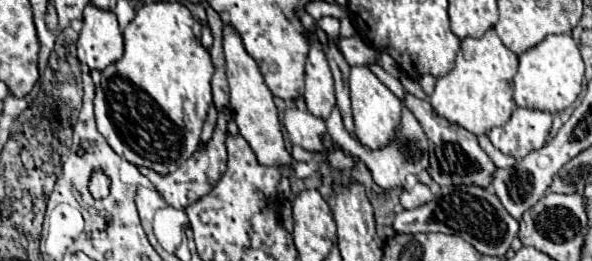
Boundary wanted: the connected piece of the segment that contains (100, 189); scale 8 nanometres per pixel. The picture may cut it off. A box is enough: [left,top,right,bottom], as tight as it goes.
[89,171,109,199]

